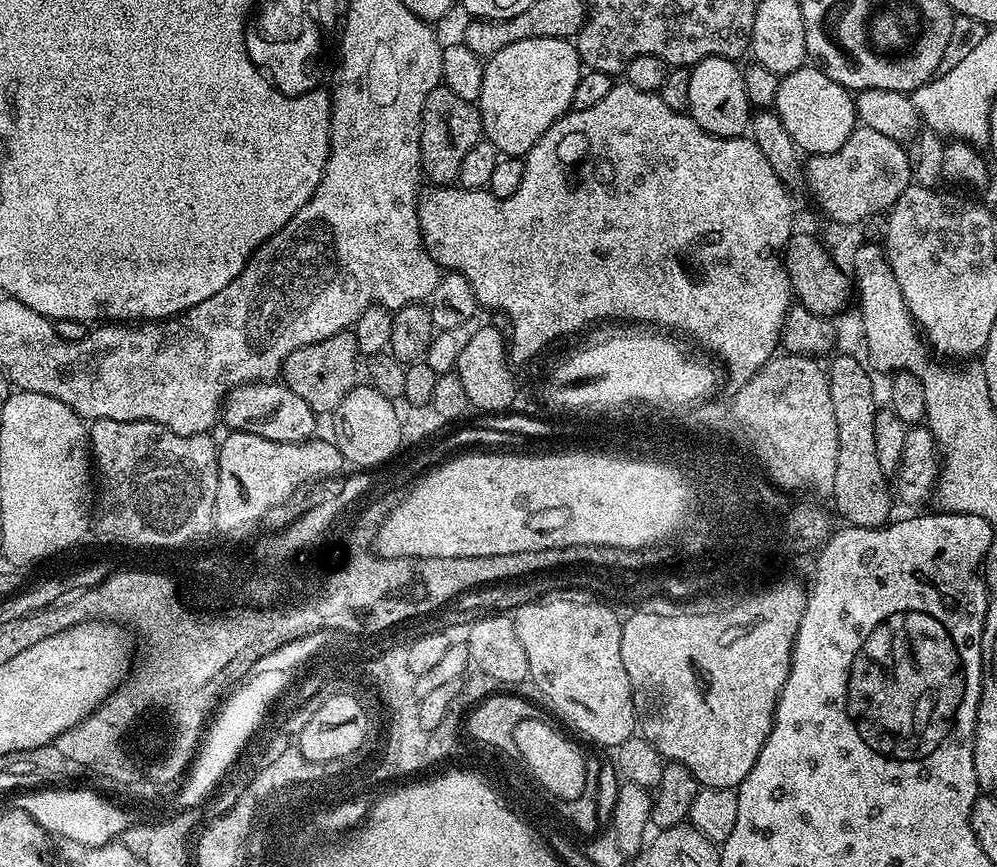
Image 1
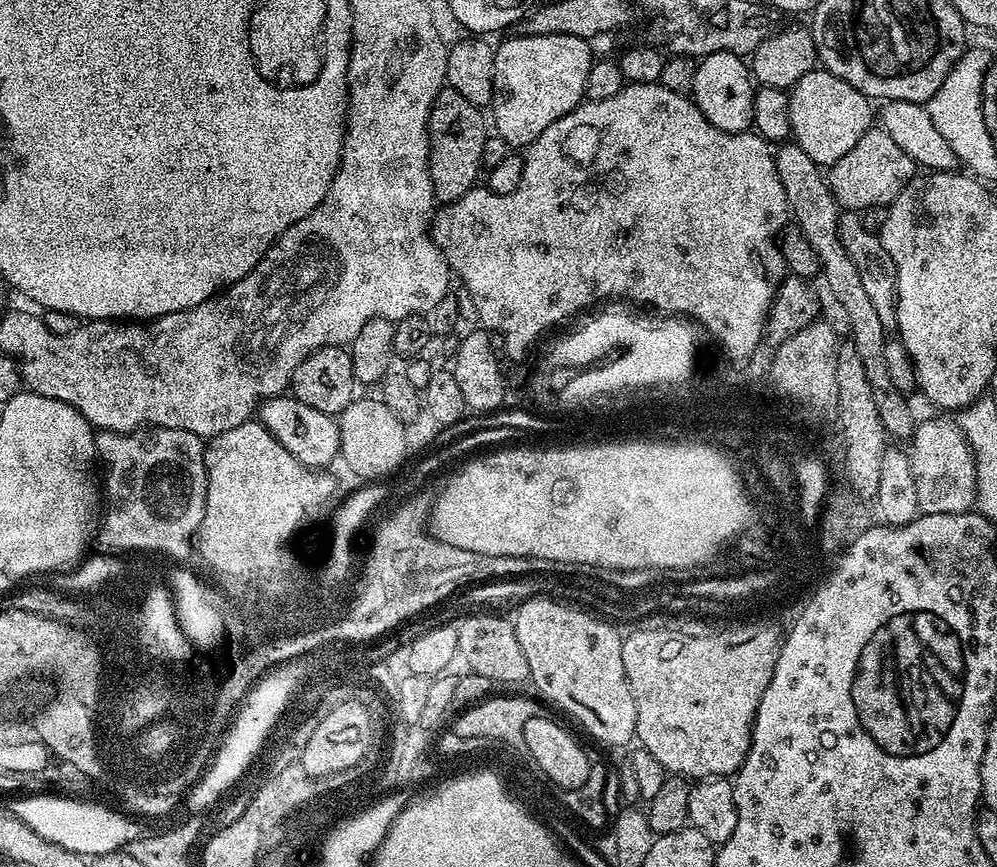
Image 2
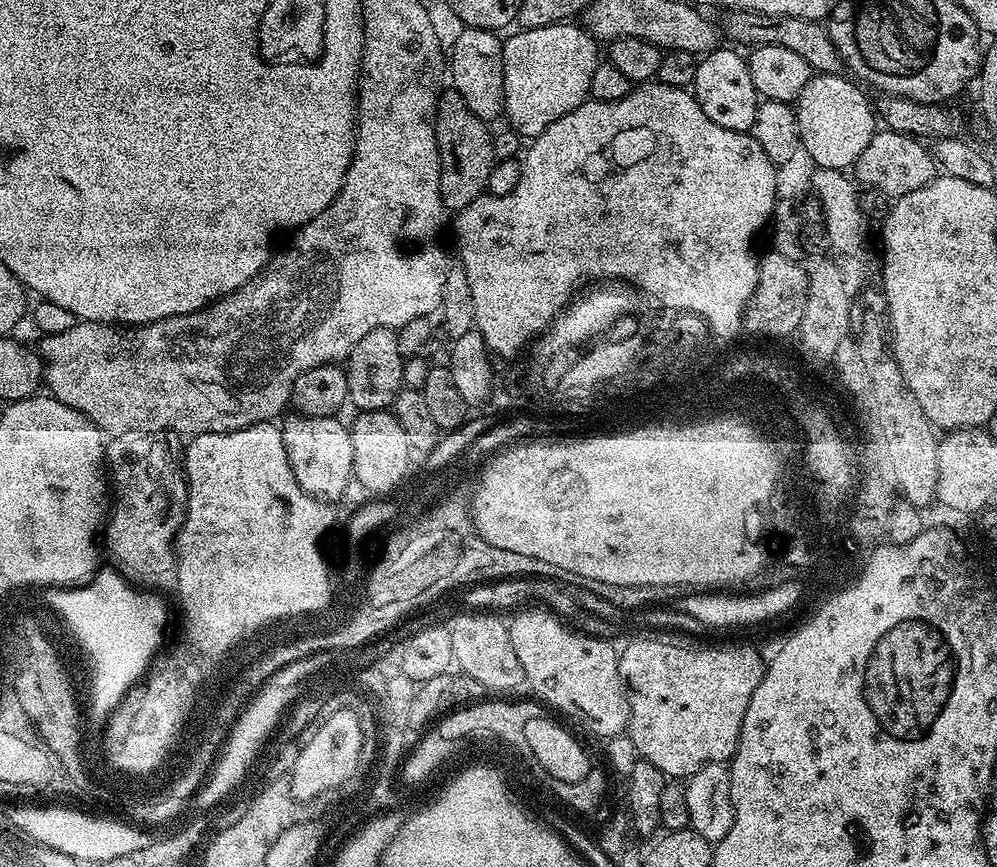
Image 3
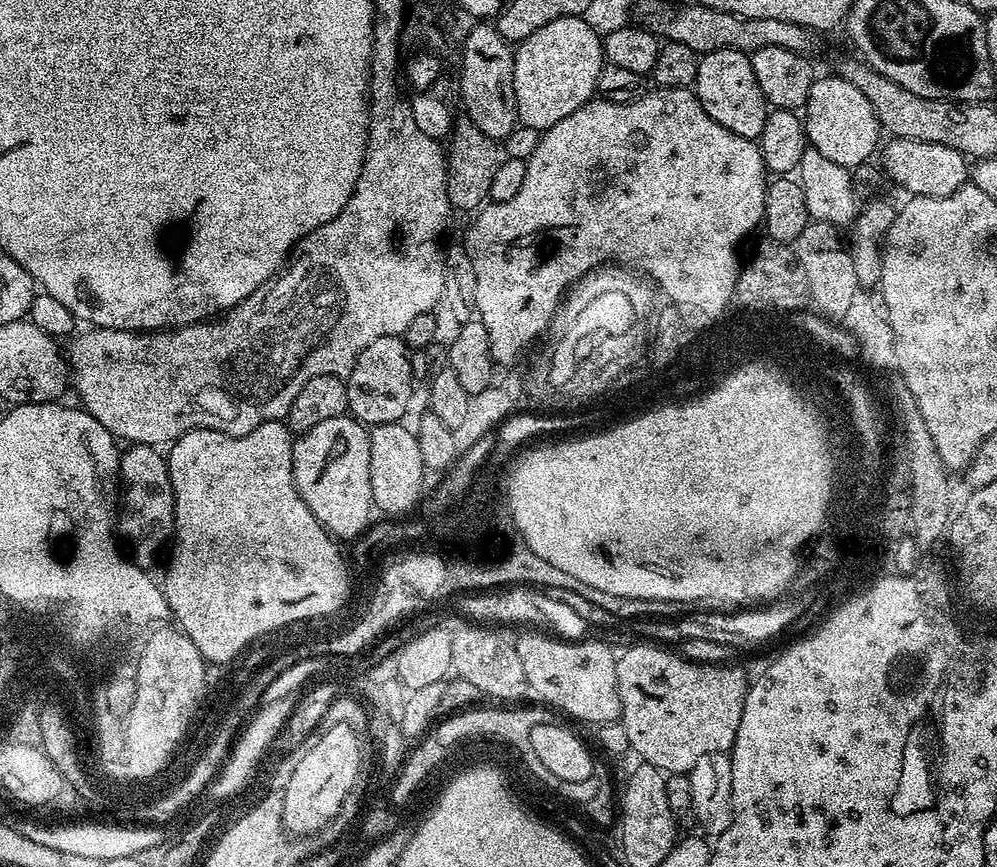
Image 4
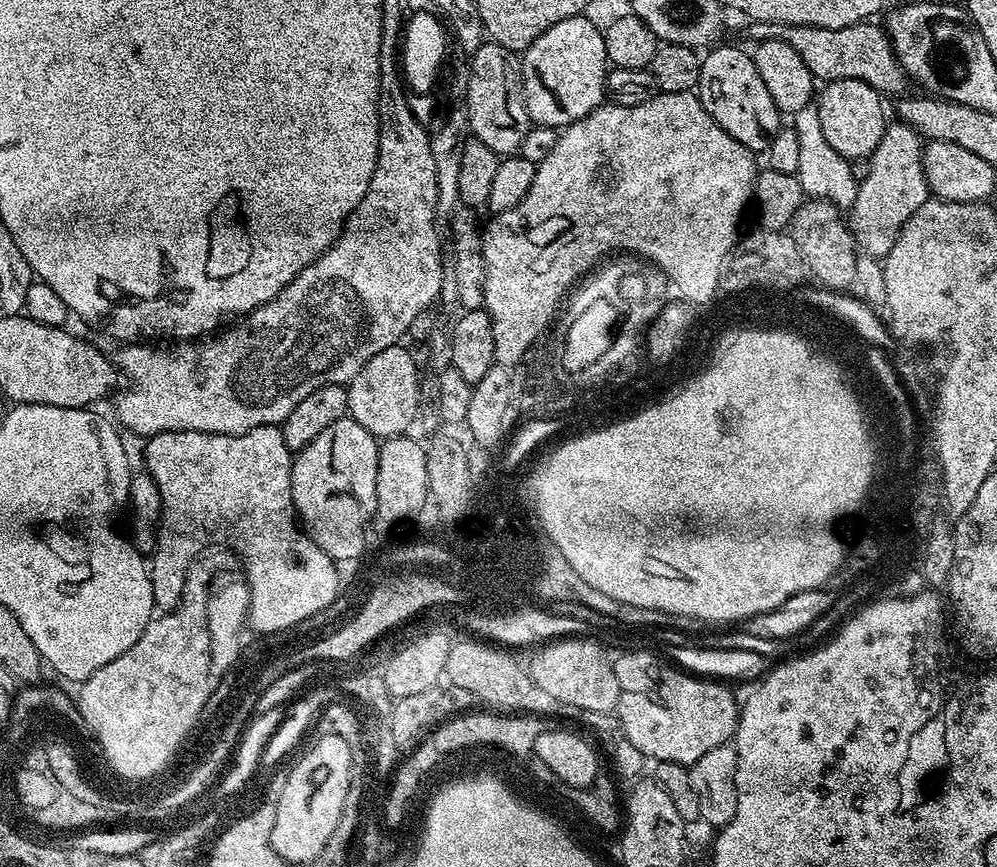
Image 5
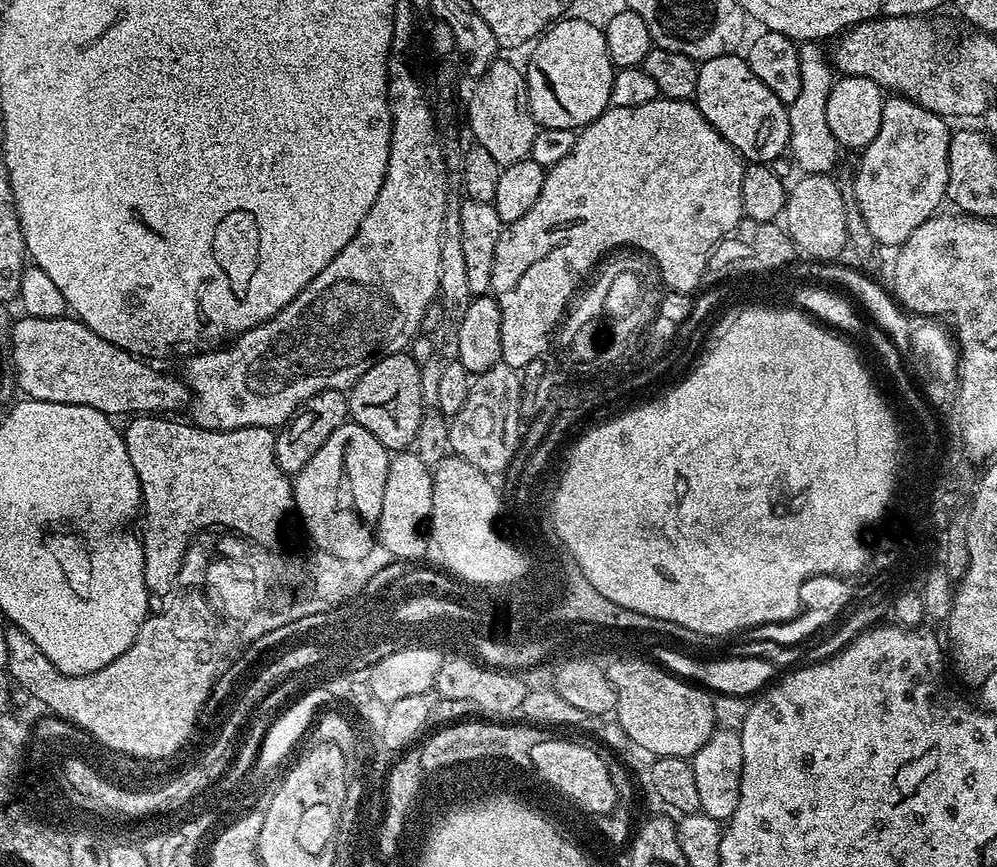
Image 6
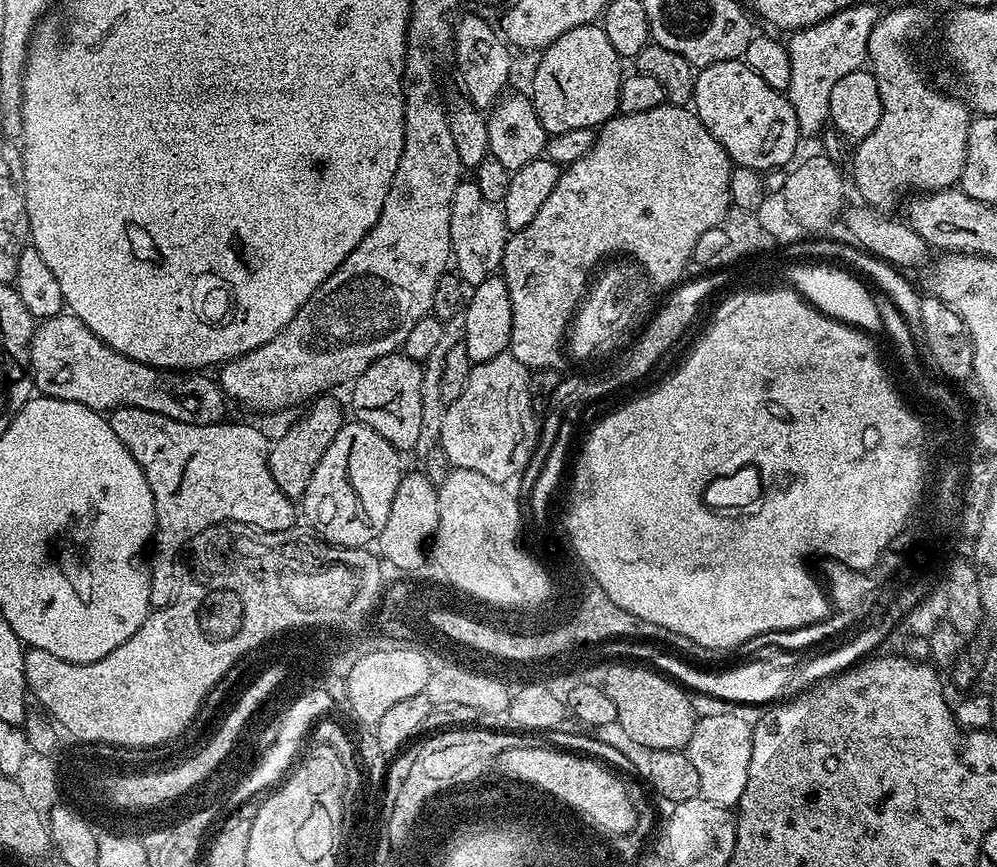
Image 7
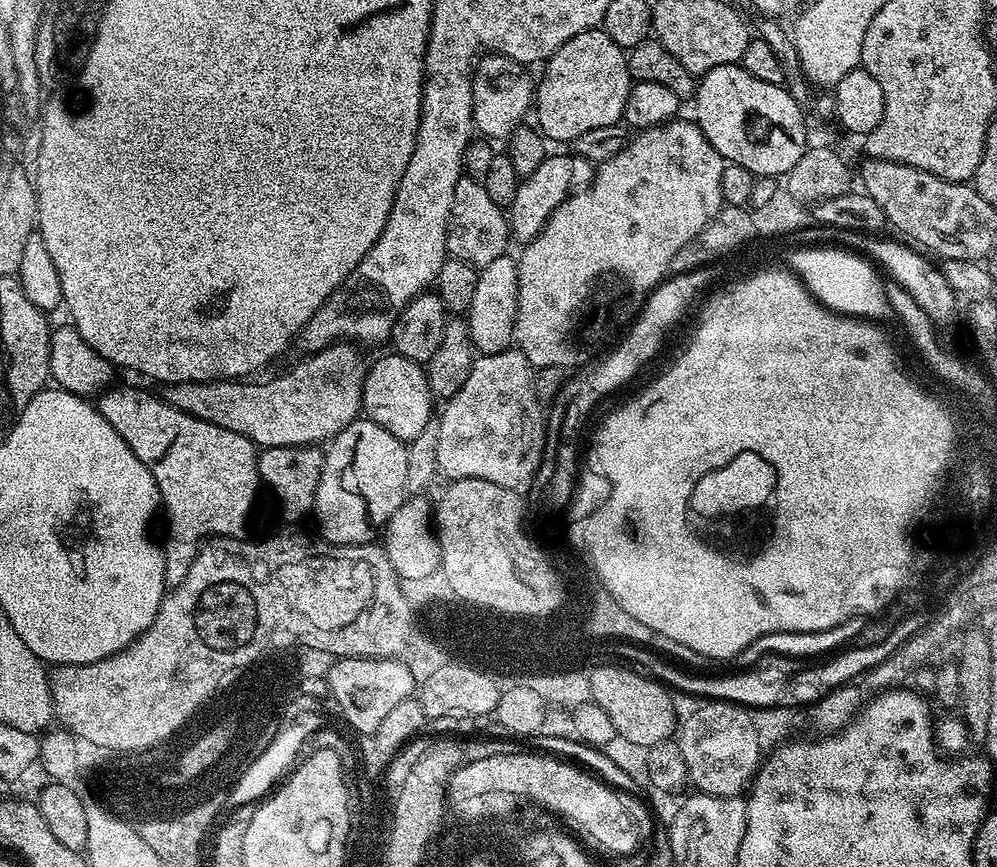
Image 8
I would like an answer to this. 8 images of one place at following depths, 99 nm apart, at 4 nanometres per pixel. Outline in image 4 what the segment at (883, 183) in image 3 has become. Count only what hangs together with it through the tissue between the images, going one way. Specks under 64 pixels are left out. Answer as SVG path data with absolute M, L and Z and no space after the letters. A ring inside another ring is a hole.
M892 138L883 145L882 156L883 152L882 171L885 177L891 183L893 180L894 183L901 184L908 191L909 197L933 196L934 198L942 198L946 194L954 194L954 190L958 190L963 184L969 183L969 161L961 152L950 146Z

